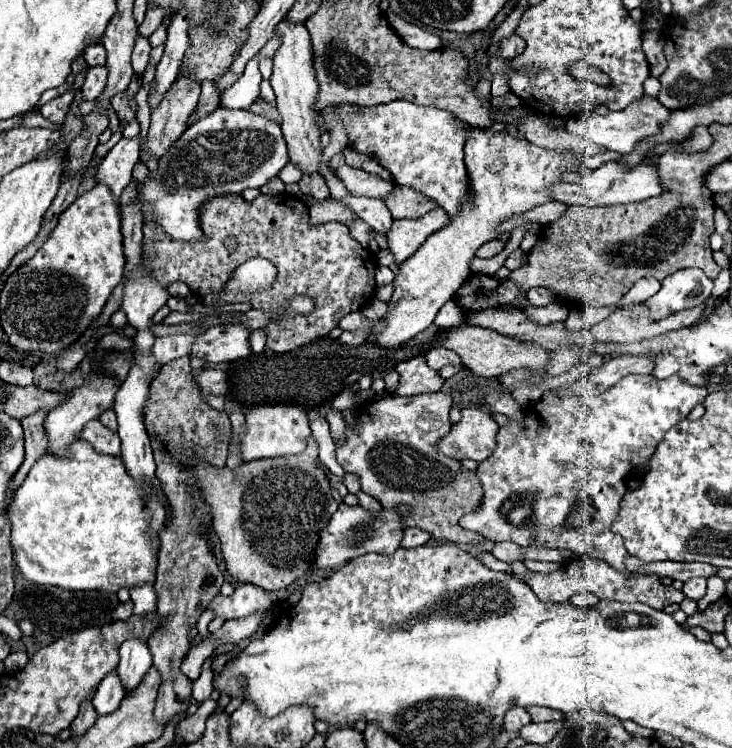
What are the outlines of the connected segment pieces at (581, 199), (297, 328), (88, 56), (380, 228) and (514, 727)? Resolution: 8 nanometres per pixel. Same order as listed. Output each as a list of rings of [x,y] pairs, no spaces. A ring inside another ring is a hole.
[[[605,162],[597,170],[593,170],[589,176],[581,180],[581,184],[557,184],[553,188],[553,200],[563,202],[567,206],[571,204],[583,204],[583,206],[609,206],[609,204],[625,204],[625,202],[641,202],[651,196],[661,194],[657,166],[641,162],[635,168],[621,166],[617,162]]]
[[[233,194],[219,196],[203,206],[201,228],[205,230],[201,242],[177,242],[171,240],[147,214],[143,226],[143,252],[153,254],[151,274],[163,288],[179,280],[201,298],[217,294],[213,300],[215,304],[245,302],[251,304],[251,308],[277,314],[263,328],[267,332],[267,348],[273,352],[291,352],[327,336],[343,316],[361,310],[375,294],[375,256],[351,238],[349,228],[341,222],[325,222],[319,226],[309,224],[307,206],[301,198],[293,198],[291,194],[259,194],[253,202],[245,202],[241,196]],[[227,236],[237,238],[239,246],[235,252],[227,252],[223,244]],[[255,256],[267,258],[279,270],[273,286],[259,294],[223,292],[223,284],[229,280],[233,270]],[[297,294],[309,296],[315,302],[313,312],[297,314],[289,310],[287,300]]]
[[[93,44],[85,50],[83,58],[89,66],[105,66],[105,48],[101,44]]]
[[[349,194],[343,202],[351,204],[351,210],[363,222],[367,222],[373,230],[385,234],[391,228],[393,218],[391,218],[391,212],[385,208],[383,200],[377,200],[377,198],[357,198],[357,196]]]
[[[515,706],[515,708],[511,708],[507,714],[505,714],[505,724],[503,724],[503,728],[505,730],[511,730],[511,732],[519,732],[525,724],[529,724],[531,722],[531,716],[529,716],[529,712],[525,710],[525,708],[519,708],[519,706]]]

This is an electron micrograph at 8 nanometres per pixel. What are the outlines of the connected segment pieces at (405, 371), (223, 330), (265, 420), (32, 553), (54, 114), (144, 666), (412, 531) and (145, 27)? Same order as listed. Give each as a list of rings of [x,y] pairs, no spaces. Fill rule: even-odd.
[[[423,354],[399,362],[395,370],[401,374],[401,380],[395,390],[397,396],[439,392],[443,386],[441,376],[425,364]]]
[[[241,324],[207,328],[193,342],[191,354],[209,364],[233,362],[239,358],[247,358],[251,354],[249,344],[247,344],[249,332],[251,330],[247,330]]]
[[[287,404],[275,406],[259,406],[247,414],[247,434],[241,438],[241,456],[243,462],[251,462],[257,458],[277,458],[287,454],[299,454],[307,446],[307,436],[311,434],[305,410]]]
[[[77,440],[69,448],[69,458],[57,458],[51,454],[41,456],[33,468],[29,470],[25,482],[17,488],[13,494],[11,506],[7,510],[7,516],[11,520],[11,544],[15,552],[15,564],[23,572],[23,576],[29,582],[35,584],[51,584],[65,590],[105,590],[105,592],[117,592],[119,588],[133,588],[137,584],[153,584],[155,582],[155,570],[157,570],[157,552],[153,552],[153,544],[149,544],[149,538],[145,532],[149,532],[149,512],[145,512],[145,500],[141,500],[141,488],[137,488],[137,482],[125,472],[125,466],[121,464],[119,456],[101,456],[95,452],[95,448],[87,440]]]
[[[67,90],[65,94],[61,94],[61,96],[53,98],[51,102],[43,104],[39,112],[41,112],[47,120],[51,120],[51,122],[55,122],[55,124],[63,124],[65,114],[69,112],[69,104],[71,104],[73,98],[75,98],[75,92],[77,92],[77,90]]]
[[[127,640],[119,648],[121,662],[117,666],[117,676],[125,688],[125,692],[133,692],[143,676],[151,668],[151,652],[143,640]]]
[[[407,528],[401,546],[403,548],[413,548],[413,546],[421,546],[429,542],[429,532],[421,530],[421,528]]]
[[[155,8],[155,10],[147,10],[145,20],[143,20],[143,24],[139,26],[139,34],[145,36],[145,38],[149,38],[149,36],[155,32],[155,28],[159,26],[159,22],[163,20],[163,16],[170,10],[171,8]]]

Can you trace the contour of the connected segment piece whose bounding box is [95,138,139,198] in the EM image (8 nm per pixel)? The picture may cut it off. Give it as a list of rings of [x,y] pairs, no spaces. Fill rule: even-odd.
[[[121,138],[117,146],[108,152],[103,162],[97,168],[95,180],[99,184],[107,184],[111,194],[119,198],[119,194],[125,190],[125,186],[131,182],[133,166],[139,160],[139,138]],[[113,156],[113,158],[107,158]]]

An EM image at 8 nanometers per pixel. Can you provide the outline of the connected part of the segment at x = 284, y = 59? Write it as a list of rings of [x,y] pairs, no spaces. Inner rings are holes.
[[[283,18],[277,24],[277,32],[281,36],[281,46],[273,56],[273,74],[271,74],[271,86],[277,100],[277,110],[281,114],[281,130],[289,148],[289,158],[293,164],[299,164],[299,168],[305,174],[319,172],[321,162],[321,148],[319,148],[319,128],[317,128],[317,110],[313,108],[319,84],[313,72],[313,50],[311,50],[311,38],[307,28],[301,24],[293,24],[287,18]]]

